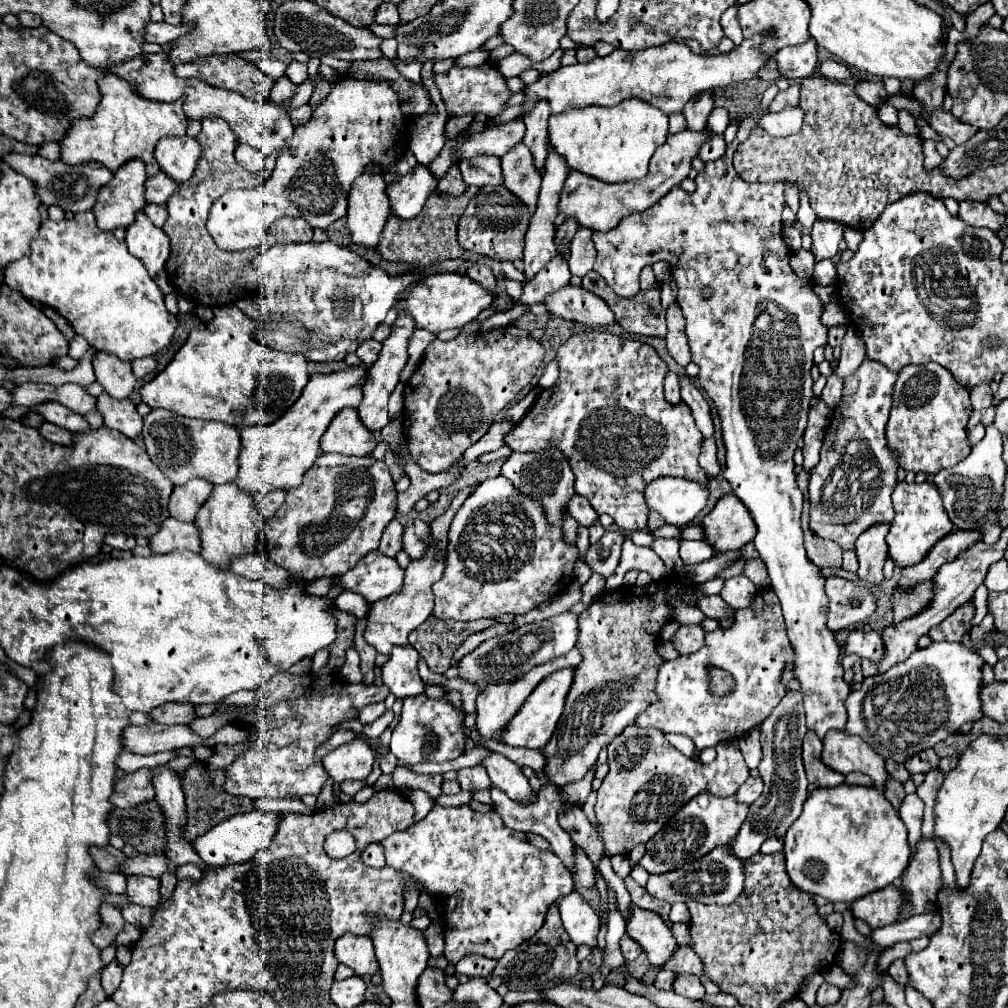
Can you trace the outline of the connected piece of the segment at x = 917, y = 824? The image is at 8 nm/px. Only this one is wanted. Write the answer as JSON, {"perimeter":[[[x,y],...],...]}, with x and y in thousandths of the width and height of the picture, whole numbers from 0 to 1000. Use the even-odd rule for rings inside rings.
{"perimeter":[[[906,787],[896,793],[896,799],[892,803],[892,809],[902,824],[902,840],[904,840],[904,850],[908,850],[908,840],[914,832],[914,813],[916,813],[916,795]]]}

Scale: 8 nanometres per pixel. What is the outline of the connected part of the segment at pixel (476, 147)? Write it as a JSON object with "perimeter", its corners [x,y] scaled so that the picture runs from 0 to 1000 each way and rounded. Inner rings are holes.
{"perimeter":[[[511,118],[505,122],[485,124],[475,132],[469,132],[457,146],[457,158],[465,158],[471,154],[491,154],[499,156],[511,142],[519,140],[521,134],[521,122],[519,118]]]}

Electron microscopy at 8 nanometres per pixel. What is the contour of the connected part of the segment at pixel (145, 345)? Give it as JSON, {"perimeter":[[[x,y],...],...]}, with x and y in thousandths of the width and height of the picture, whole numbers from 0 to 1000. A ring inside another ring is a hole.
{"perimeter":[[[92,209],[78,211],[72,217],[63,217],[59,221],[47,217],[39,227],[37,237],[31,241],[31,251],[15,261],[9,261],[3,273],[5,283],[21,289],[23,295],[33,301],[55,307],[90,344],[114,352],[120,358],[134,358],[138,354],[158,350],[168,342],[176,326],[176,314],[164,307],[162,291],[146,273],[142,261],[138,261],[138,257],[126,249],[122,239],[114,237],[112,229],[98,229]]]}

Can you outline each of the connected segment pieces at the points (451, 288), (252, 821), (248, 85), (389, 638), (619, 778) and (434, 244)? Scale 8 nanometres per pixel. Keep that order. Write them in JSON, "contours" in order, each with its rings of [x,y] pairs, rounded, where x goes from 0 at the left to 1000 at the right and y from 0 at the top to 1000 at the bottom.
{"contours":[[[[434,271],[434,273],[420,275],[418,281],[410,289],[396,291],[394,307],[396,309],[404,307],[410,313],[414,324],[424,326],[428,330],[436,330],[439,326],[453,326],[453,324],[463,322],[477,309],[487,305],[489,299],[491,299],[491,291],[475,285],[475,281],[471,281],[463,273],[457,273],[457,271]]],[[[263,805],[231,809],[219,814],[217,818],[209,820],[203,828],[195,830],[191,840],[199,848],[199,852],[211,860],[241,856],[241,854],[247,854],[257,842],[269,838],[269,832],[273,830],[273,824],[277,822],[277,813],[279,813],[279,807],[263,807]]],[[[207,55],[189,63],[174,64],[174,74],[193,76],[211,86],[235,90],[253,100],[265,100],[271,78],[261,74],[255,64],[241,61],[235,55]]],[[[432,539],[424,545],[424,551],[416,557],[408,557],[402,564],[402,580],[398,588],[386,590],[384,594],[372,596],[364,608],[364,622],[362,622],[362,636],[374,644],[374,648],[388,648],[390,640],[404,640],[404,630],[416,622],[428,608],[430,608],[430,586],[428,580],[438,574],[441,564],[441,551],[434,549]]],[[[624,719],[604,737],[602,743],[604,767],[592,785],[590,811],[592,826],[604,850],[624,848],[628,840],[642,836],[682,795],[693,787],[701,785],[711,791],[727,791],[743,771],[731,735],[713,737],[711,753],[705,759],[697,759],[695,755],[672,745],[654,723]]],[[[463,186],[459,195],[441,195],[439,191],[430,191],[426,195],[426,205],[416,211],[412,217],[396,217],[394,213],[388,213],[384,217],[384,223],[380,227],[380,235],[376,239],[376,251],[384,257],[384,259],[394,259],[394,261],[408,261],[408,263],[420,263],[426,265],[430,261],[441,259],[441,257],[453,257],[459,253],[459,247],[455,245],[453,239],[453,219],[459,213],[461,205],[465,203],[469,193],[465,188],[471,186]]]]}

